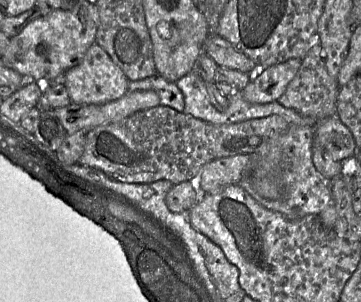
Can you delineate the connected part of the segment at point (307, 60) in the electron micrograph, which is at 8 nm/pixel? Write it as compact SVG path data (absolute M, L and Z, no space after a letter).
M316 42L302 60L295 77L289 82L284 93L277 101L284 107L291 108L304 116L311 117L319 123L323 119L337 115L339 87L337 79L330 76L326 69L321 44Z

